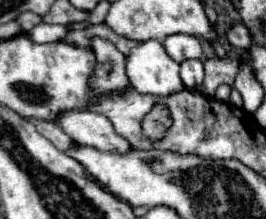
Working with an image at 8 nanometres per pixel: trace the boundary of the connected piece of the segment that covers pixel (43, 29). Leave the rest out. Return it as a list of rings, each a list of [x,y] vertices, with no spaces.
[[[38,24],[34,26],[30,32],[26,32],[26,36],[36,42],[36,44],[46,44],[46,42],[60,42],[66,36],[66,26],[58,26],[58,24]]]

